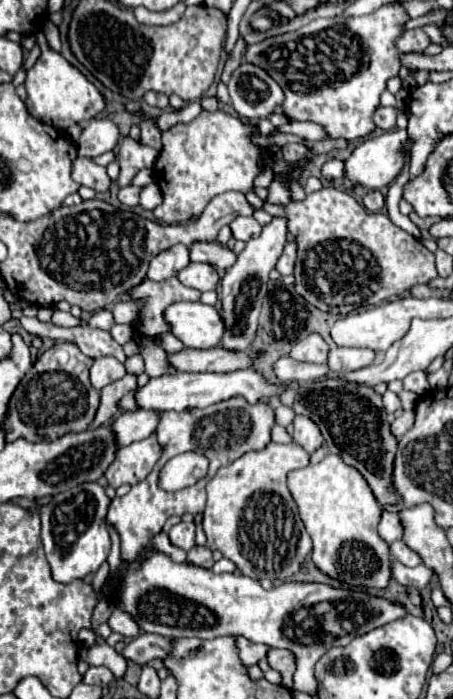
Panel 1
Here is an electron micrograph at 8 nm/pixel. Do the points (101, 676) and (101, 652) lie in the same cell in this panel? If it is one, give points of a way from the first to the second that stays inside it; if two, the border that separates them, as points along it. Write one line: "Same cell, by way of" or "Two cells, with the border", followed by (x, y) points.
Two cells, with the border (89, 666), (107, 667), (114, 674), (116, 681)

